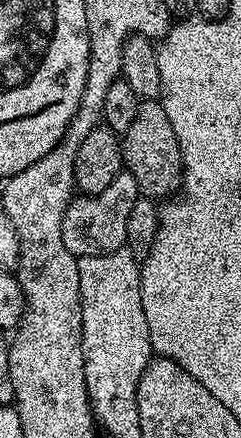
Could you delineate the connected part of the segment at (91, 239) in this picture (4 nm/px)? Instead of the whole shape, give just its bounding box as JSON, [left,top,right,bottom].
[62,172,140,258]

